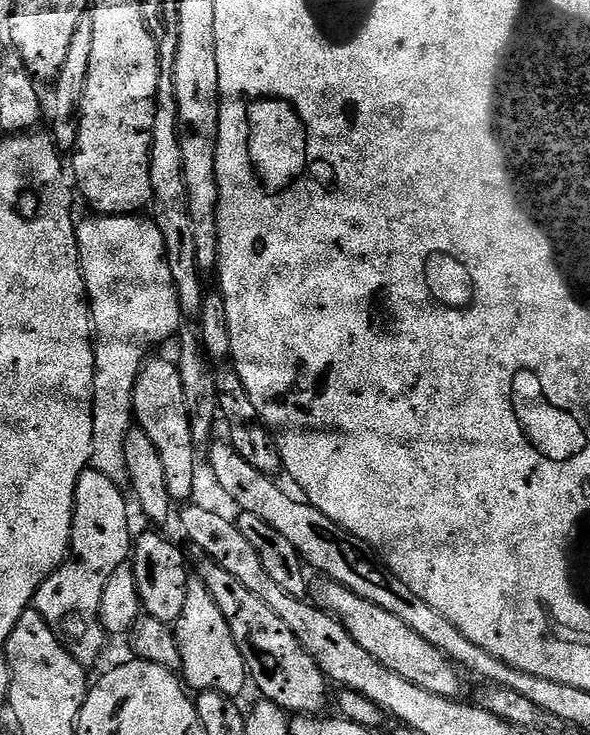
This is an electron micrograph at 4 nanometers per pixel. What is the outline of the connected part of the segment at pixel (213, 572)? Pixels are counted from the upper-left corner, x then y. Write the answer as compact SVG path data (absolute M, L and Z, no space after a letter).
M200 554L194 560L195 579L202 581L214 602L218 602L218 610L222 610L222 618L230 626L230 634L234 634L234 642L238 642L238 650L248 667L251 683L261 693L263 699L277 704L289 714L320 714L328 704L329 681L324 672L310 658L310 654L294 638L290 626L262 602L262 598L250 594L238 578L233 578L227 570L222 570L211 558Z

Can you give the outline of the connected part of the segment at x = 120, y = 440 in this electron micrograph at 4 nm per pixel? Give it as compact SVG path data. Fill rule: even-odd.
M91 217L76 226L80 265L92 309L92 327L96 345L94 374L94 446L91 471L106 474L117 482L127 481L124 465L126 434L134 427L132 395L140 367L149 359L151 348L175 337L182 328L180 303L166 262L166 246L158 226L148 232L149 217Z

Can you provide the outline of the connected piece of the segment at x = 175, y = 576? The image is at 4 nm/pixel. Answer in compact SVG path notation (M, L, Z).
M144 532L135 537L134 547L130 553L132 573L138 582L138 594L143 611L147 615L158 618L163 624L175 625L176 619L182 614L182 605L186 603L186 586L190 579L190 564L184 561L184 552L176 544L171 544L164 536L156 532Z

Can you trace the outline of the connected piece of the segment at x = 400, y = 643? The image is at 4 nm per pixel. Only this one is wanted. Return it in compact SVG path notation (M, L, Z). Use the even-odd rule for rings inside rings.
M325 579L323 583L324 585L316 592L317 598L315 597L319 607L336 617L340 625L348 631L350 638L354 638L354 642L358 642L358 646L366 650L366 654L378 658L378 662L386 666L386 670L394 670L394 674L402 674L406 682L414 682L414 686L422 686L422 690L430 690L430 694L438 694L451 700L461 695L461 673L456 665L437 648L430 646L426 638L414 634L414 630L410 630L410 626L406 626L402 618L394 618L394 614L382 610L382 606L374 606L374 602L366 602L366 598L358 598L358 594L354 594L346 586L336 584L329 579Z

